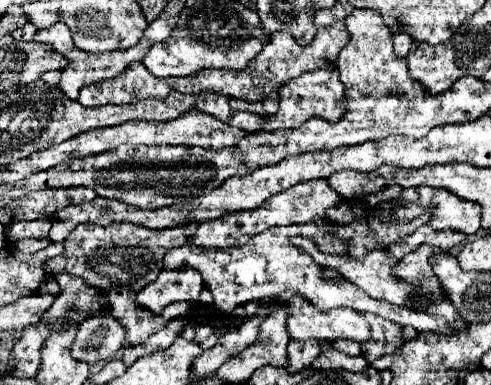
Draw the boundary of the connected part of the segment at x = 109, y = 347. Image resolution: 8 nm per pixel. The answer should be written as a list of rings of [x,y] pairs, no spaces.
[[[95,316],[79,324],[71,356],[89,366],[101,360],[111,360],[123,346],[123,328],[115,324],[113,316]]]

